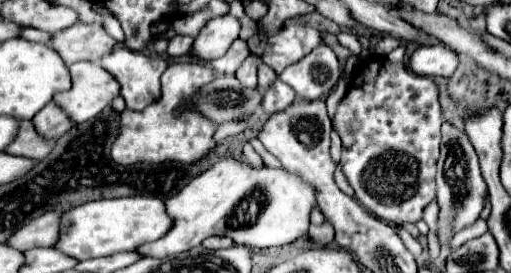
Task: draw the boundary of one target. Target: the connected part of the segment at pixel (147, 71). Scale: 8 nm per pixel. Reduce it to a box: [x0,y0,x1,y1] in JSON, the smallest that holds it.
[101,47,167,111]

